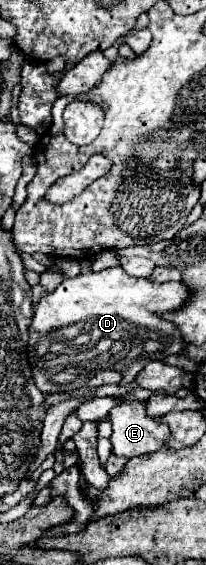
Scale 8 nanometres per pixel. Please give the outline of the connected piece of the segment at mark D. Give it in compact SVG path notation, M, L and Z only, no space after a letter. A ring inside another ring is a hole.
M120 266L100 272L80 272L74 278L64 278L54 292L40 298L30 324L28 358L36 386L44 394L72 392L84 388L92 376L104 370L118 370L122 374L122 384L130 384L146 362L164 360L166 356L178 354L184 348L184 342L174 324L162 320L160 314L178 310L186 298L188 292L182 282L154 284L148 278L128 276ZM70 332L74 332L74 338L80 338L80 344L72 342Z

